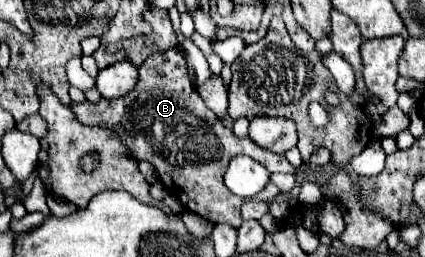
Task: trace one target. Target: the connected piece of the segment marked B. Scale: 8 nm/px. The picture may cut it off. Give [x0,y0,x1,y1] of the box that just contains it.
[73,48,297,228]

